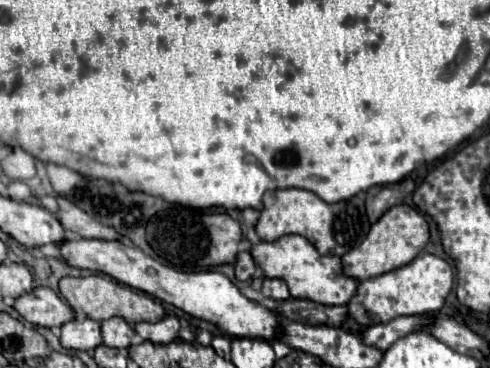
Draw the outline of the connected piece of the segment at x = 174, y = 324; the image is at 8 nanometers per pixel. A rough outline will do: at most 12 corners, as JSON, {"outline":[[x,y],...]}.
{"outline":[[166,315],[158,323],[136,323],[140,339],[170,343],[180,323]]}

